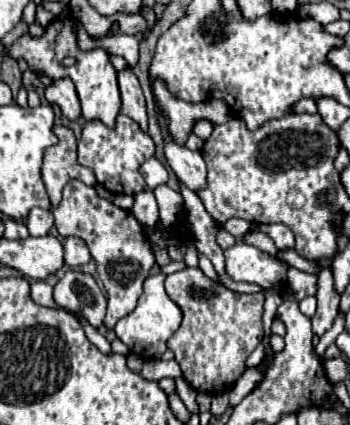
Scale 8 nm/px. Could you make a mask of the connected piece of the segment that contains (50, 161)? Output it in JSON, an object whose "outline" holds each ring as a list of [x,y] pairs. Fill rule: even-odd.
{"outline":[[[54,126],[54,134],[58,136],[58,144],[46,148],[44,162],[42,162],[42,180],[46,184],[50,204],[56,208],[62,200],[62,188],[68,180],[78,178],[84,184],[96,184],[94,172],[82,168],[76,162],[76,136],[66,126]]]}

